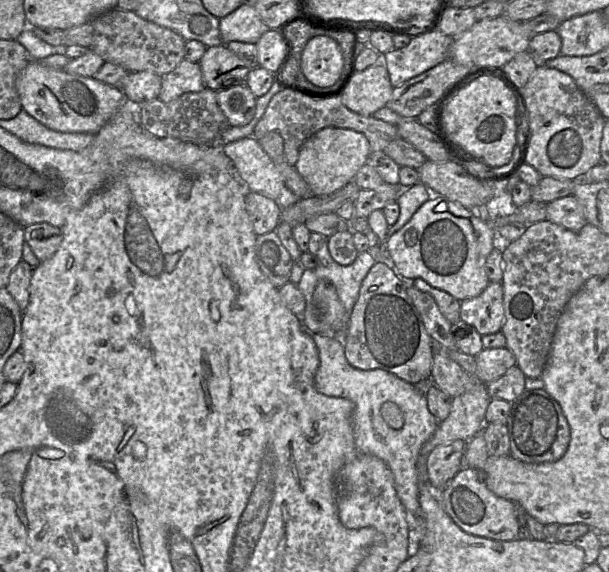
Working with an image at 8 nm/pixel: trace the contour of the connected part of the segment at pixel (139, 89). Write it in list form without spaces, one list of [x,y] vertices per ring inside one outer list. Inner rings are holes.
[[[149,71],[127,73],[121,79],[119,89],[128,103],[140,104],[158,98],[161,82],[161,76]]]

